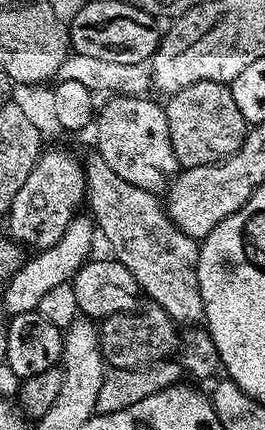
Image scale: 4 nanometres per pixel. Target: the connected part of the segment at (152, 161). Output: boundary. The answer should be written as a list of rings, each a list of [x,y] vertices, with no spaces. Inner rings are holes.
[[[113,95],[99,109],[94,122],[95,149],[108,166],[137,188],[163,191],[179,173],[180,165],[170,141],[169,120],[163,107],[143,96]]]

